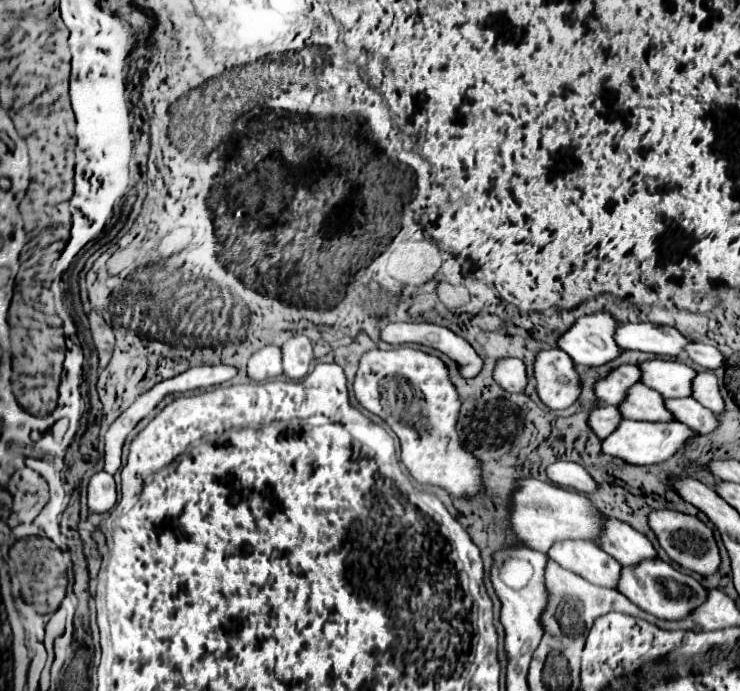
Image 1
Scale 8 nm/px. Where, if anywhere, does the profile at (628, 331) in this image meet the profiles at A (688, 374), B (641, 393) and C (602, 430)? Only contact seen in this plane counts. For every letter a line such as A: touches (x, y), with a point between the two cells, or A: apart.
A: touches (668, 358)
B: apart
C: apart

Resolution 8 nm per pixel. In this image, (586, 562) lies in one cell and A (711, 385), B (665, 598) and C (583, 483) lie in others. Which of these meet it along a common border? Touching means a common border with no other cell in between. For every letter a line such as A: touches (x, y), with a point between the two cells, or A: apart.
A: apart
B: touches (619, 578)
C: apart

